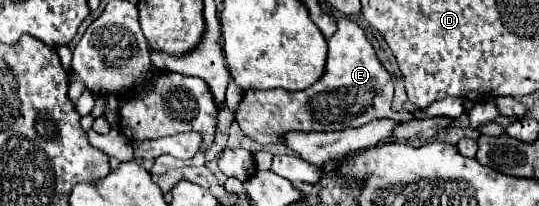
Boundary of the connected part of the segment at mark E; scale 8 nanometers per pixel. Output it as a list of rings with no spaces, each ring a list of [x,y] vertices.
[[[349,18],[337,20],[337,32],[327,40],[329,42],[329,56],[327,56],[327,68],[323,78],[313,84],[311,88],[303,92],[287,92],[283,88],[273,90],[259,90],[259,92],[245,92],[239,106],[237,106],[237,124],[241,130],[253,138],[259,144],[281,144],[281,136],[289,130],[301,130],[301,132],[331,132],[331,130],[345,130],[345,128],[359,128],[371,120],[377,118],[391,118],[396,122],[413,120],[413,115],[408,111],[395,111],[391,108],[393,98],[393,80],[389,72],[381,66],[377,60],[377,54],[367,40],[365,32],[351,22]]]

